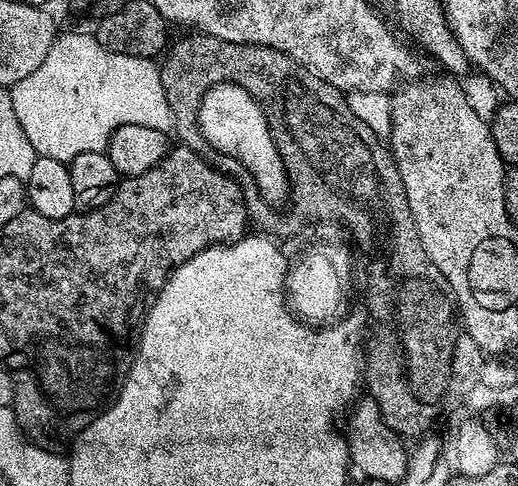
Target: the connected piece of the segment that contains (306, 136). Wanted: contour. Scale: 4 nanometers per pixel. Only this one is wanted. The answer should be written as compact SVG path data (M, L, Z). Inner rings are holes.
M204 34L193 35L197 36L174 39L159 64L163 94L167 94L167 106L171 106L176 135L180 137L187 130L187 126L183 126L183 104L189 108L187 120L197 121L195 104L200 104L199 90L205 95L216 84L235 83L249 91L261 104L283 161L305 160L305 172L298 174L297 184L301 188L309 188L307 208L326 214L327 219L348 221L351 230L355 230L356 236L360 237L359 243L369 247L368 319L377 333L373 336L373 345L370 348L368 345L363 356L368 395L379 406L383 422L387 422L387 426L391 426L398 436L428 437L432 433L429 431L448 412L455 411L479 388L487 356L469 337L447 278L443 278L439 266L435 266L435 262L427 258L427 250L423 250L423 238L419 238L419 230L415 230L407 190L403 190L403 178L399 178L392 151L386 141L377 136L371 126L367 126L367 122L355 118L355 110L351 110L346 93L319 78L319 74L312 72L306 64L300 64L295 58L267 46L227 42L223 38Z

